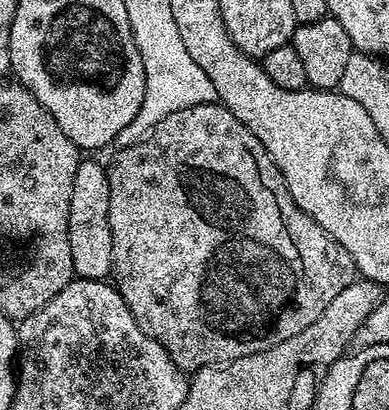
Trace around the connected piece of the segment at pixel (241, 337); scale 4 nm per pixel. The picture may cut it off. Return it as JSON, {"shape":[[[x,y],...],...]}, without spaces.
{"shape":[[[212,103],[198,105],[197,107],[185,107],[185,111],[173,111],[152,131],[150,137],[137,142],[133,147],[125,147],[114,154],[111,165],[106,166],[107,178],[109,179],[109,231],[113,235],[113,263],[111,271],[113,284],[119,294],[125,299],[133,319],[137,319],[137,327],[145,331],[145,335],[157,339],[159,337],[159,295],[165,293],[165,301],[171,299],[171,295],[187,295],[187,331],[173,331],[173,335],[193,335],[193,341],[165,341],[161,347],[169,351],[169,359],[177,363],[177,367],[184,371],[204,369],[206,365],[225,365],[228,361],[236,361],[245,355],[253,355],[257,351],[265,351],[285,339],[293,339],[300,331],[305,331],[309,323],[318,319],[325,307],[345,291],[351,282],[356,280],[355,264],[345,251],[319,226],[314,219],[293,203],[293,195],[289,195],[289,187],[285,187],[285,179],[273,163],[272,155],[265,151],[257,135],[237,119],[224,105]]]}

